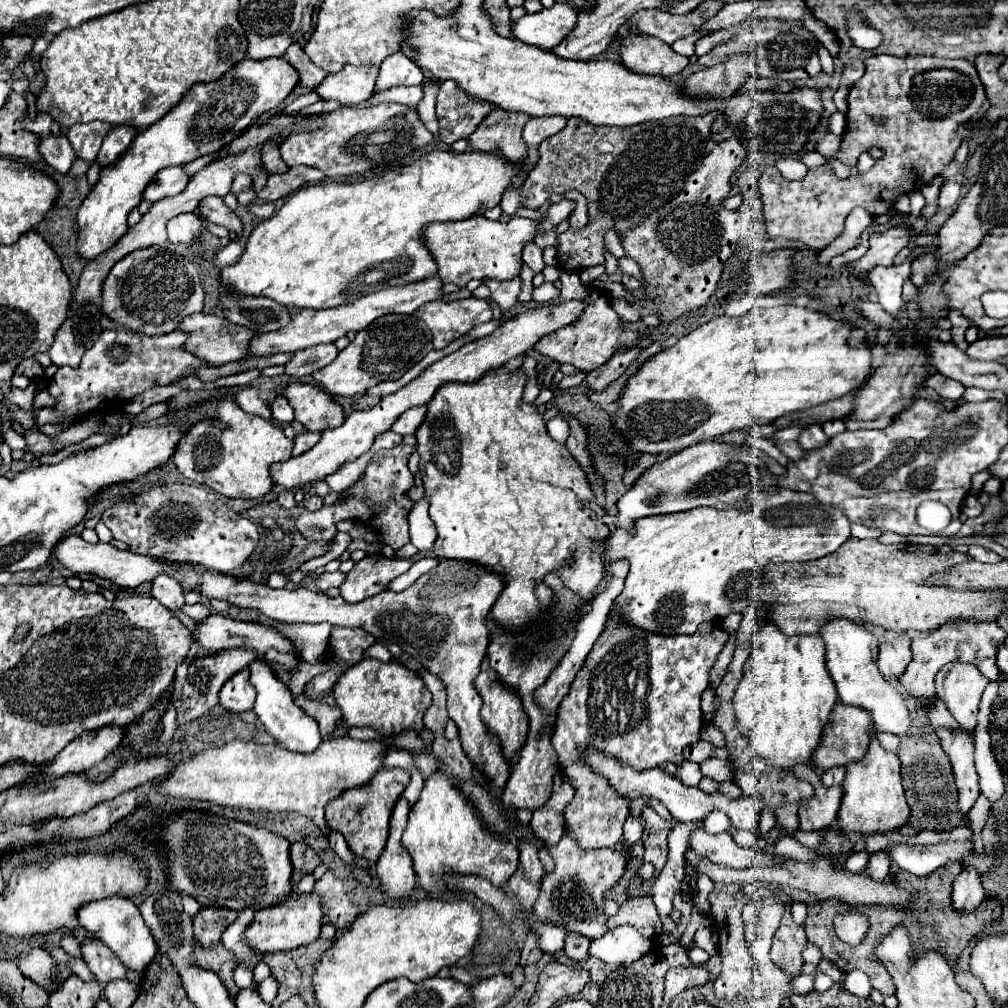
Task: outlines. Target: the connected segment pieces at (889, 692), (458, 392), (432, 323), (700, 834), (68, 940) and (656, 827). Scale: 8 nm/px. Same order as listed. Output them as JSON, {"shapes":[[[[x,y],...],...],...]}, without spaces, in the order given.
{"shapes":[[[[832,618],[822,626],[820,636],[826,646],[826,666],[836,684],[838,696],[846,706],[860,706],[872,712],[874,728],[882,732],[892,732],[902,736],[910,728],[910,712],[902,694],[884,680],[876,666],[878,658],[878,638],[866,630],[860,622],[850,622],[846,618]]],[[[498,368],[494,372],[488,372],[484,378],[480,378],[478,382],[472,382],[472,384],[452,382],[452,384],[442,386],[434,394],[432,402],[428,404],[426,420],[416,432],[416,438],[418,438],[416,450],[420,454],[422,476],[426,476],[426,478],[422,478],[422,482],[424,482],[424,488],[426,488],[426,496],[430,500],[430,518],[432,518],[436,530],[438,530],[438,538],[436,538],[434,548],[432,548],[434,554],[438,558],[444,558],[444,560],[468,560],[468,562],[484,566],[486,570],[490,570],[494,574],[500,574],[504,578],[504,588],[502,588],[502,594],[498,596],[496,604],[490,608],[490,620],[488,622],[500,626],[506,632],[542,634],[544,632],[544,624],[542,622],[548,616],[548,612],[550,612],[550,608],[554,604],[554,590],[550,590],[544,584],[544,576],[552,574],[552,572],[558,574],[558,578],[562,580],[562,584],[566,588],[576,592],[582,598],[582,602],[590,602],[594,592],[598,590],[602,578],[604,578],[602,550],[604,550],[604,540],[608,538],[610,530],[608,530],[608,526],[602,520],[604,510],[596,504],[596,496],[594,496],[590,484],[586,482],[586,474],[582,472],[578,462],[570,456],[570,452],[566,450],[564,444],[558,444],[556,440],[552,440],[548,436],[546,422],[542,420],[542,414],[538,412],[538,408],[534,404],[524,404],[522,402],[522,390],[524,390],[526,380],[528,380],[528,376],[524,374],[524,370],[516,370],[516,374],[514,374],[514,372],[506,372],[506,370]]],[[[470,296],[464,300],[438,300],[424,304],[414,312],[414,316],[428,325],[433,337],[433,348],[442,350],[470,328],[488,322],[492,318],[492,308],[488,300]]],[[[696,828],[690,834],[690,848],[706,860],[720,866],[730,866],[730,868],[750,868],[754,864],[770,866],[776,860],[774,856],[768,856],[760,850],[738,846],[728,832],[710,836],[702,828]]],[[[68,934],[68,936],[62,940],[62,946],[64,946],[66,954],[70,954],[72,958],[82,958],[82,952],[80,952],[80,942],[78,942],[72,934]]],[[[646,806],[642,810],[642,818],[644,822],[648,824],[650,832],[644,840],[644,848],[646,848],[646,854],[644,854],[644,860],[652,862],[656,866],[656,874],[660,874],[662,866],[666,864],[666,854],[668,854],[668,844],[666,844],[666,836],[668,832],[664,830],[664,818],[658,816],[650,806]]]]}

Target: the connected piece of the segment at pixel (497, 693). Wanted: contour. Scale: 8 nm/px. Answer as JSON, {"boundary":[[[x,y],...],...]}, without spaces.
{"boundary":[[[488,660],[482,662],[482,670],[480,670],[480,674],[476,676],[476,680],[474,680],[474,688],[478,690],[480,698],[484,700],[484,706],[482,706],[480,716],[482,716],[482,720],[486,722],[488,732],[494,734],[494,736],[498,736],[498,738],[502,740],[504,756],[506,756],[508,760],[516,760],[516,758],[518,758],[518,752],[520,752],[520,748],[524,746],[526,736],[528,736],[528,716],[526,716],[526,712],[524,712],[524,708],[522,708],[522,700],[518,698],[518,692],[512,690],[510,686],[506,686],[506,684],[498,678],[498,674],[490,670]]]}

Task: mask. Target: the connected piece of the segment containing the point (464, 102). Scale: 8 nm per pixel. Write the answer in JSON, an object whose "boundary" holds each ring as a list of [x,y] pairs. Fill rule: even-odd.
{"boundary":[[[454,80],[442,82],[436,98],[440,140],[454,144],[460,138],[468,138],[468,134],[478,128],[478,122],[482,122],[492,108],[494,104],[468,96]]]}

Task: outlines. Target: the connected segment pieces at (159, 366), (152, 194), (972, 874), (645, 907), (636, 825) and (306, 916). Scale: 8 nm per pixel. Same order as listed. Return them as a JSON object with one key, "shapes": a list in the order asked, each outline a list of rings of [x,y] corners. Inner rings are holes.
{"shapes":[[[[106,328],[96,344],[86,350],[78,368],[62,366],[48,382],[48,392],[56,400],[56,422],[62,424],[66,416],[84,416],[86,412],[98,412],[102,404],[126,404],[138,394],[154,386],[166,386],[182,378],[192,368],[210,366],[200,358],[194,358],[184,348],[188,334],[170,332],[160,336],[144,336],[124,328]]],[[[244,58],[244,62],[228,70],[216,82],[194,84],[164,118],[134,138],[130,150],[126,150],[118,162],[102,168],[100,180],[78,208],[78,252],[86,260],[94,260],[98,254],[114,246],[114,242],[126,234],[126,218],[134,206],[142,200],[156,202],[180,194],[186,188],[190,174],[178,164],[188,164],[204,154],[212,154],[238,138],[238,134],[242,136],[254,124],[254,118],[258,120],[262,114],[278,108],[296,84],[298,72],[284,58]]],[[[962,866],[962,872],[952,886],[954,908],[962,914],[974,912],[980,906],[982,898],[986,898],[986,890],[982,886],[982,874],[974,866]]],[[[650,896],[628,900],[624,906],[620,906],[620,912],[616,916],[608,918],[608,928],[618,928],[622,924],[634,926],[640,934],[648,938],[660,936],[660,930],[662,930],[656,906]]],[[[630,816],[630,818],[626,820],[626,826],[624,826],[626,846],[632,846],[634,842],[638,842],[638,840],[640,840],[640,836],[642,836],[642,832],[644,832],[644,826],[642,826],[642,822],[640,822],[638,818]]],[[[294,894],[292,898],[278,906],[258,910],[258,914],[254,914],[254,922],[250,922],[250,926],[246,928],[246,942],[250,942],[250,946],[254,946],[254,950],[258,950],[260,956],[294,950],[302,944],[318,940],[322,918],[324,906],[316,894]]]]}

